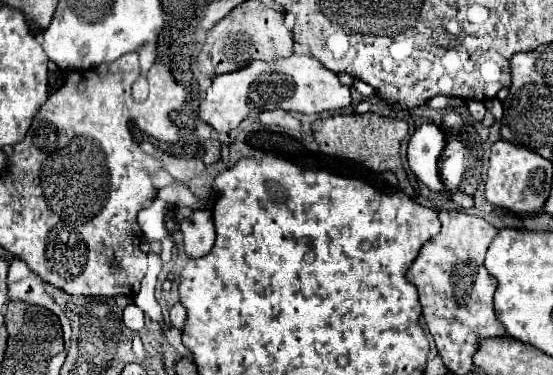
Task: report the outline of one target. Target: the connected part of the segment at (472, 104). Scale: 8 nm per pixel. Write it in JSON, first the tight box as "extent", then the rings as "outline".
{"extent":[465,100,487,120],"outline":[[[468,100],[465,103],[468,114],[475,120],[483,120],[487,108],[482,101]]]}

